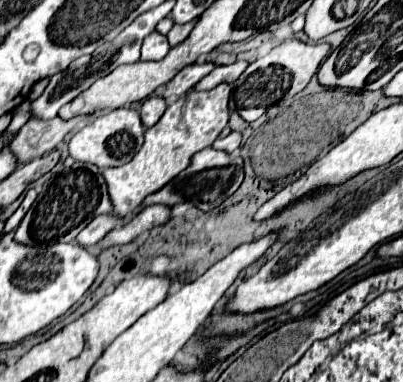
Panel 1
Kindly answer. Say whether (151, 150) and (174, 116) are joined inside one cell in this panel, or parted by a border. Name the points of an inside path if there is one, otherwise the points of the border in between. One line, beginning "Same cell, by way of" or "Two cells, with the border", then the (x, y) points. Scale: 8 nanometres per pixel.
Same cell, by way of (162, 133)

